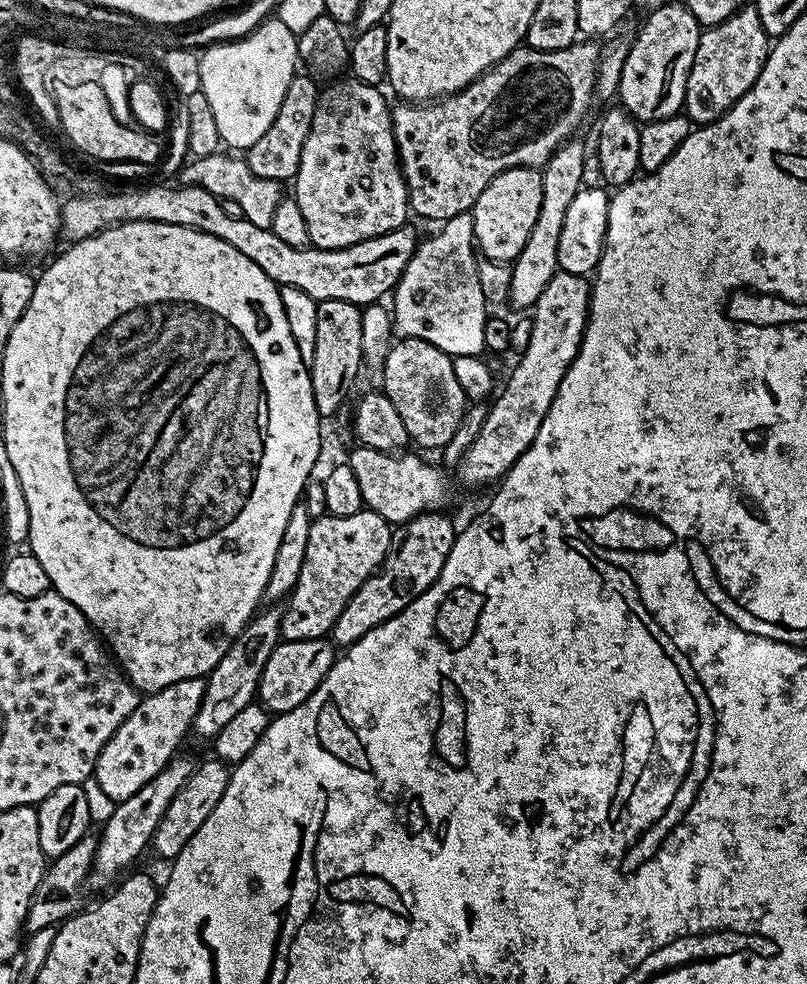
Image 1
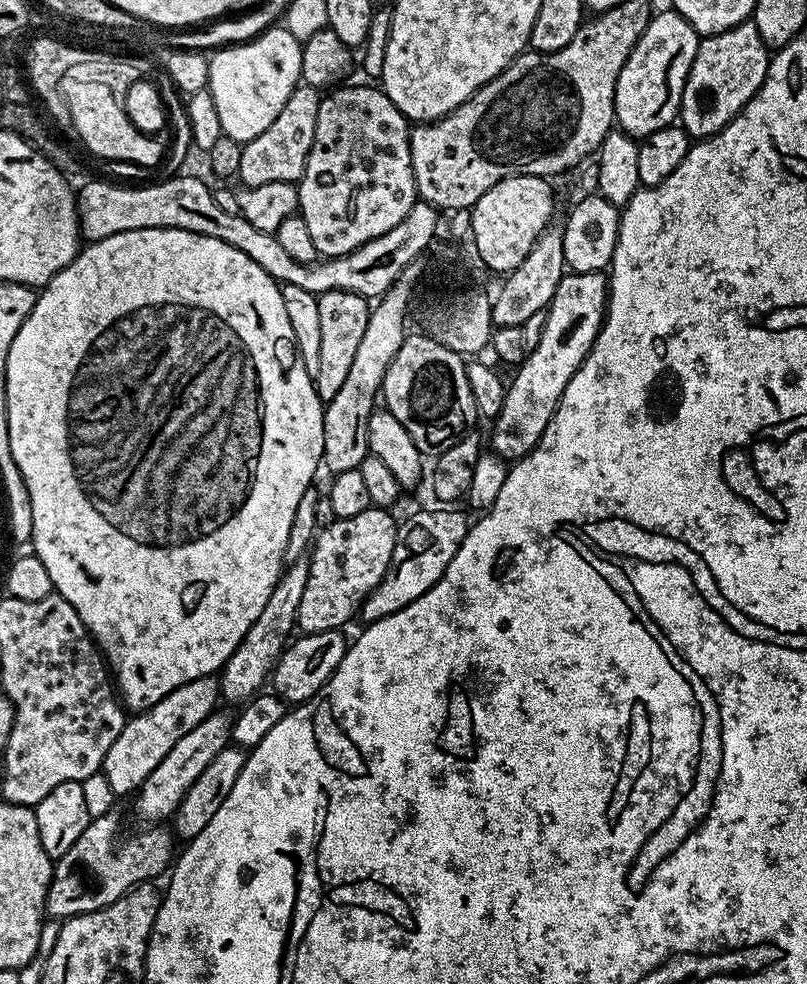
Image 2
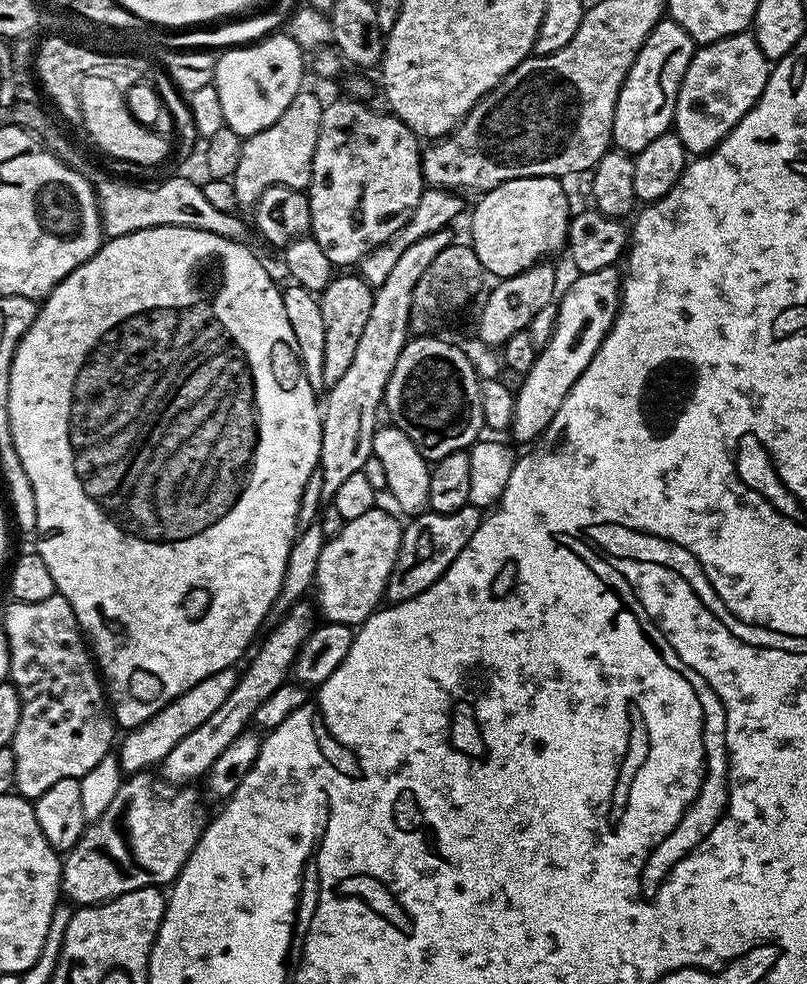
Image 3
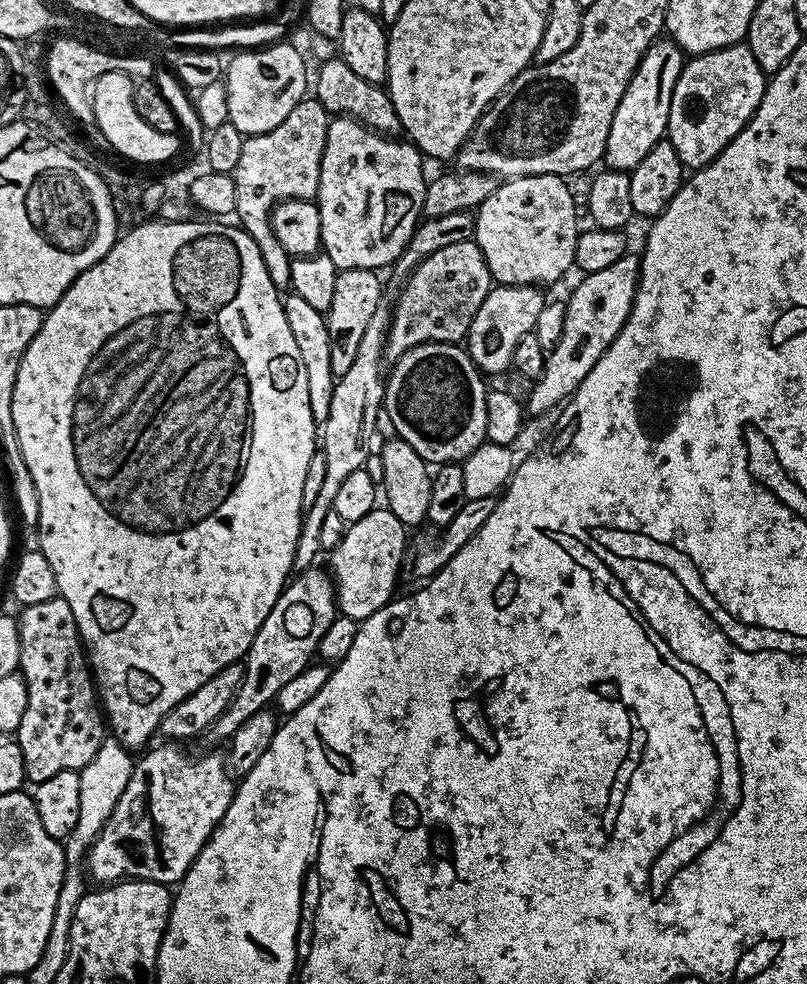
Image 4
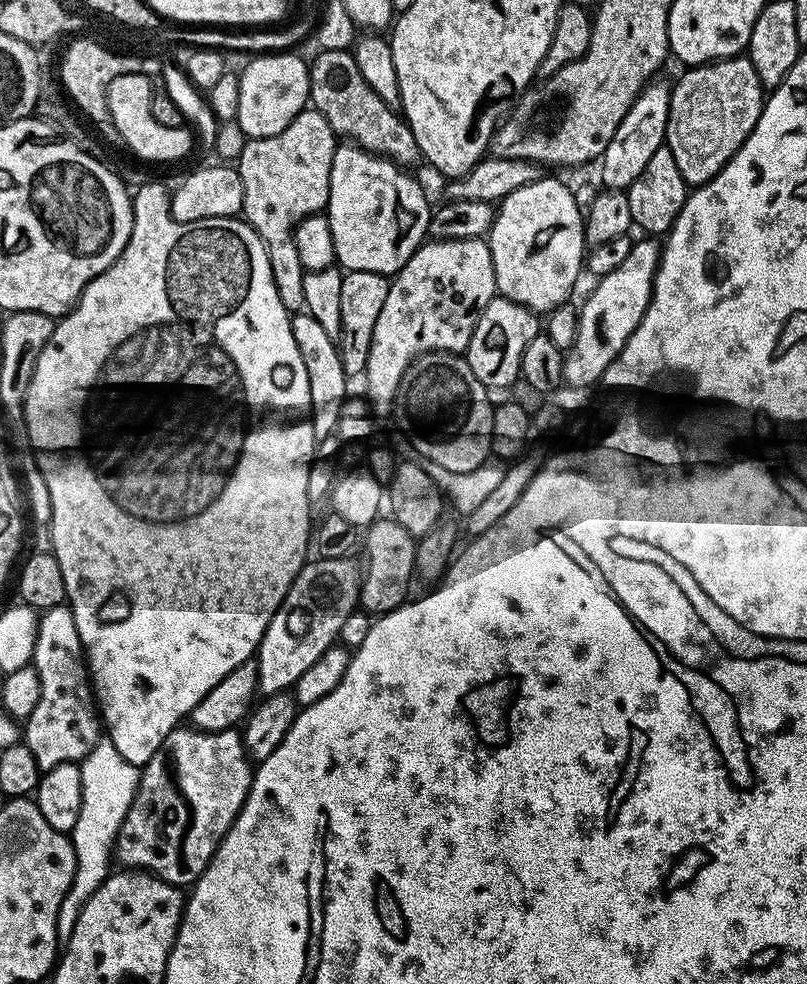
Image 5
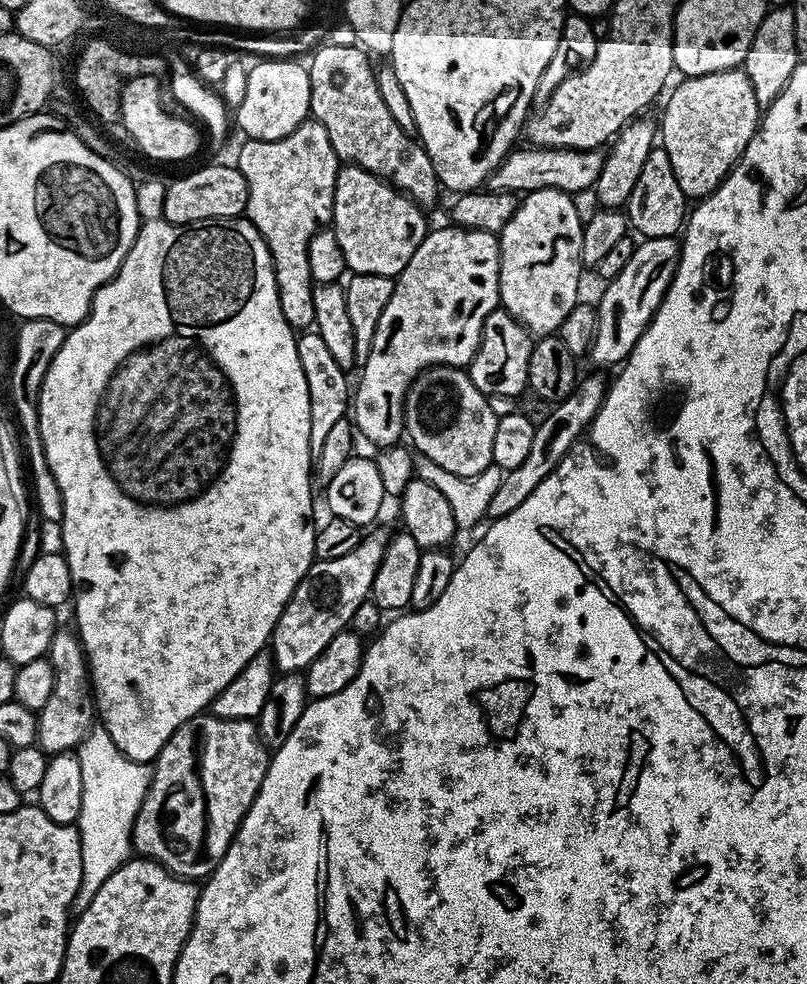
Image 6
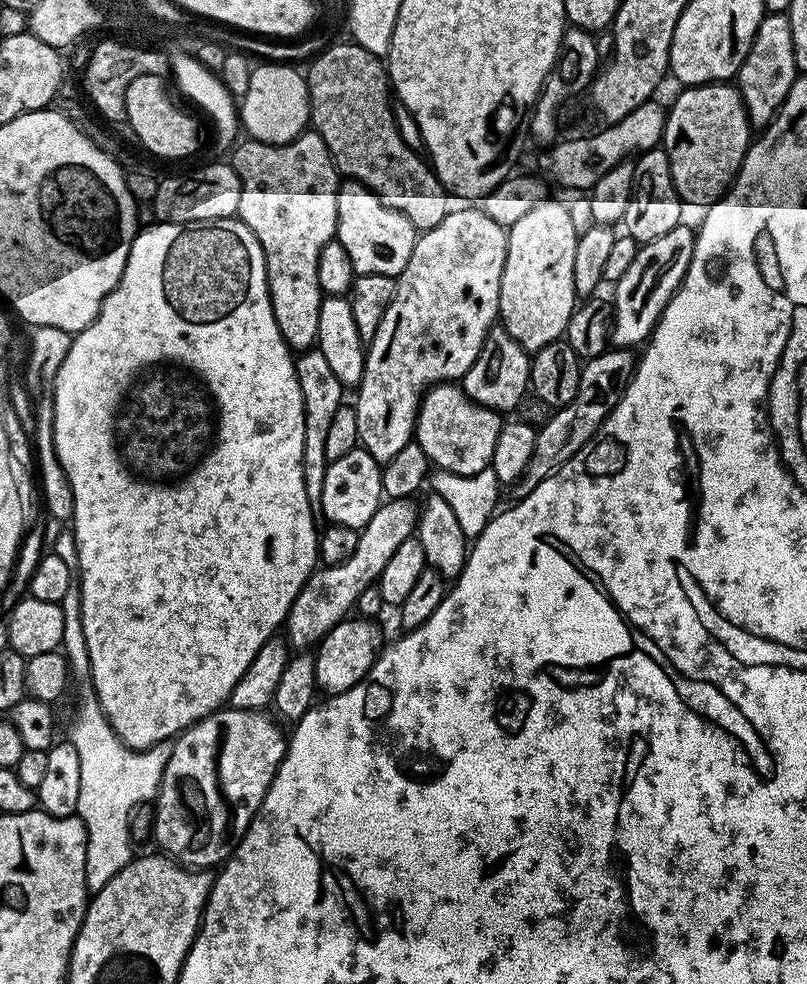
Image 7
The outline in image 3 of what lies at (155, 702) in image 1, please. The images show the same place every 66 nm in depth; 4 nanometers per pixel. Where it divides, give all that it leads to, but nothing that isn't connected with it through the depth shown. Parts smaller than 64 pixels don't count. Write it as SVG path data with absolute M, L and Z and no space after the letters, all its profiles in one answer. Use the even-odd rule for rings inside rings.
M230 667L226 670L218 670L218 674L210 674L210 678L202 678L202 682L198 682L198 686L194 686L190 690L186 690L186 694L174 698L174 702L170 702L165 708L158 710L158 714L154 714L154 718L131 729L125 735L128 737L125 740L123 737L118 744L118 759L121 769L128 774L155 769L166 758L166 754L170 754L170 750L174 750L174 746L178 746L178 742L182 742L182 738L186 738L186 734L190 734L190 730L198 730L198 726L202 726L202 722L206 722L206 718L210 718L210 714L214 714L214 710L218 710L218 706L222 706L222 702L226 702L226 698L230 698L234 686L241 677L241 673L236 671L235 667Z

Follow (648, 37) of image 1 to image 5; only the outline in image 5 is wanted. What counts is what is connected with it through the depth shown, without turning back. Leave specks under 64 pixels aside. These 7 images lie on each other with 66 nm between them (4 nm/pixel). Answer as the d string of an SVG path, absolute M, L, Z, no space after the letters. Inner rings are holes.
M653 79L645 84L644 89L638 94L638 98L626 110L626 118L618 122L618 130L614 130L614 138L610 138L610 146L606 146L602 159L599 161L600 180L605 189L627 190L642 174L646 162L654 155L654 150L665 147L666 137L664 131L668 125L668 107L670 106L669 81Z

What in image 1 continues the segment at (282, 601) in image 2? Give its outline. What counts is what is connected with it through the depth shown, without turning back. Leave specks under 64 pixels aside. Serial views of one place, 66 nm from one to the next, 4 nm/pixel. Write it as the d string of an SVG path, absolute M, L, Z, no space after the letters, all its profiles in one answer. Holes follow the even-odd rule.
M278 604L266 608L253 617L251 623L231 644L230 650L222 656L218 666L208 674L206 694L203 695L202 705L199 706L193 724L195 735L198 734L208 740L213 739L243 707L255 701L260 689L262 671L282 640L281 622L284 620L285 609Z

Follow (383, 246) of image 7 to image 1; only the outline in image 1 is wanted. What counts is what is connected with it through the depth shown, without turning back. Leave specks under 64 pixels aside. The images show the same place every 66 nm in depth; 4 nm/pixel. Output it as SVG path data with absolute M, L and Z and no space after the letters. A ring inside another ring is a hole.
M344 78L339 82L319 93L316 109L314 110L314 122L310 126L310 134L302 146L302 158L294 177L296 192L294 198L298 202L298 210L302 210L302 218L306 218L306 230L308 239L313 248L349 248L363 240L369 240L375 236L381 236L387 232L393 232L396 228L405 227L407 216L410 216L408 203L408 184L404 181L404 169L400 166L400 151L396 149L396 135L392 129L392 108L384 101L384 96L379 87L364 84L355 78Z

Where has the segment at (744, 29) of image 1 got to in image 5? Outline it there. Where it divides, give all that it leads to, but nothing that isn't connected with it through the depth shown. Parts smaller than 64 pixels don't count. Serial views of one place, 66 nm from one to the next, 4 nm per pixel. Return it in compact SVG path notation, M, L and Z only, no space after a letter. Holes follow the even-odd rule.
M744 54L729 56L726 60L714 60L711 64L698 64L689 67L685 72L688 73L677 84L671 85L672 97L664 135L666 147L670 154L674 154L674 163L677 164L678 174L682 174L684 183L699 186L716 177L726 166L726 162L730 162L732 155L740 149L742 142L746 142L764 109L766 89Z

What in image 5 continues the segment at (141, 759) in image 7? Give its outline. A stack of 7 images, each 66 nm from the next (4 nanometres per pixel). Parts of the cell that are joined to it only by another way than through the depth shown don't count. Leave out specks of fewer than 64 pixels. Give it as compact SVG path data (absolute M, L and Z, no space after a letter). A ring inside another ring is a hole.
M102 738L90 750L85 760L79 761L82 778L82 810L78 814L78 822L70 833L70 839L76 855L76 869L70 890L66 890L66 898L62 898L62 906L58 906L58 922L56 923L56 939L66 942L74 930L74 922L78 922L78 914L82 906L102 886L102 882L110 875L108 863L113 863L116 835L134 802L136 788L140 785L141 769L135 768L127 760L125 753L114 746L106 738Z

